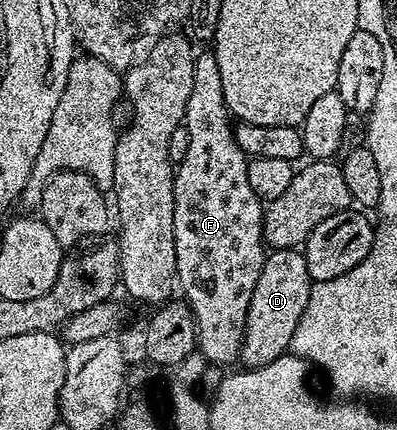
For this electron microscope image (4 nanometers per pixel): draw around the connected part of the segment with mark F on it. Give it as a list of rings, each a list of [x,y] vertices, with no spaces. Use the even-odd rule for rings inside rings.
[[[202,51],[195,57],[193,68],[193,82],[191,95],[188,98],[187,110],[184,125],[188,130],[188,152],[185,153],[182,162],[177,163],[174,171],[175,182],[175,246],[176,246],[176,274],[177,285],[182,288],[181,297],[187,306],[190,307],[194,323],[198,329],[198,341],[196,349],[203,354],[207,363],[218,366],[226,366],[229,362],[239,361],[238,353],[244,340],[244,328],[248,318],[248,304],[252,300],[252,288],[256,288],[256,280],[260,280],[260,268],[264,268],[264,260],[268,253],[268,247],[262,236],[262,216],[264,213],[263,199],[259,198],[256,192],[252,192],[252,184],[248,184],[248,159],[246,153],[240,148],[240,144],[234,135],[235,123],[232,115],[226,106],[221,83],[220,66],[216,62],[213,51]]]

